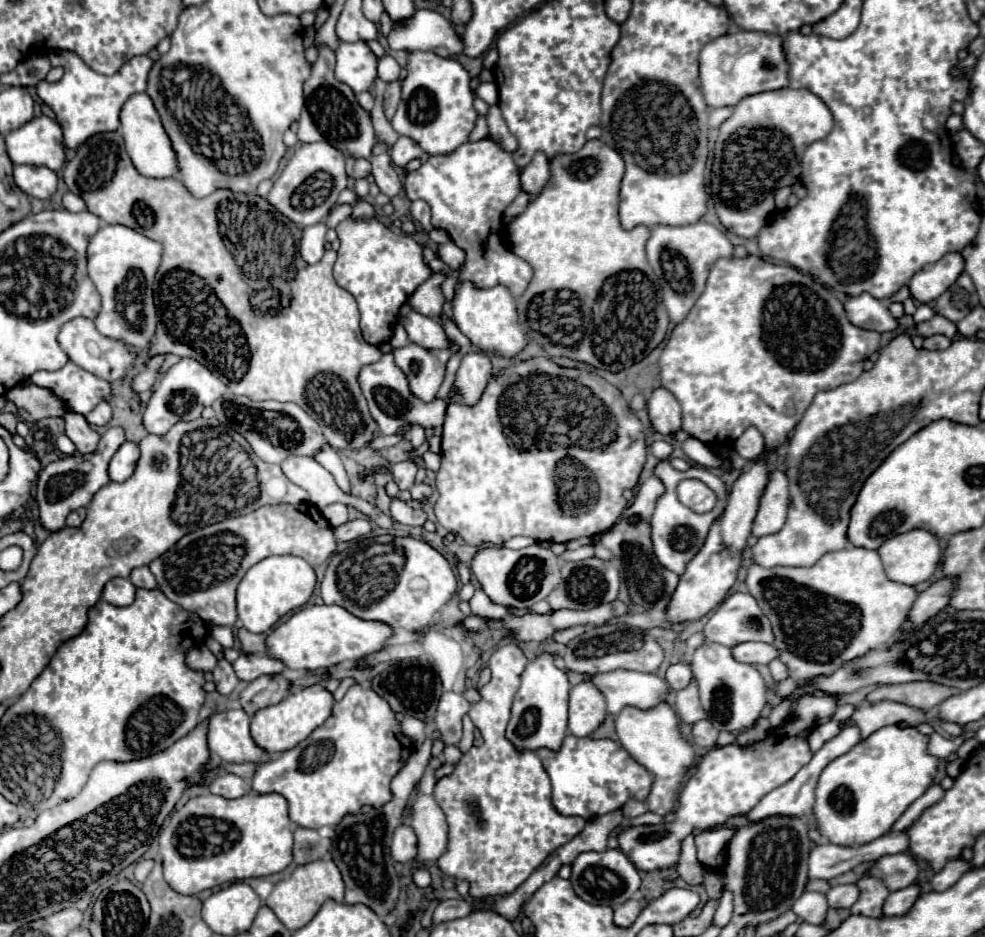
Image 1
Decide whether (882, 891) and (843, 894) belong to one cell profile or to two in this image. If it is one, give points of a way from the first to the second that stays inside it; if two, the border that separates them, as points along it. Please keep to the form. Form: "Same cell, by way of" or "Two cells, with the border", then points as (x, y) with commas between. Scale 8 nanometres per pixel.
Two cells, with the border (850, 909), (859, 898), (859, 890), (857, 884)

